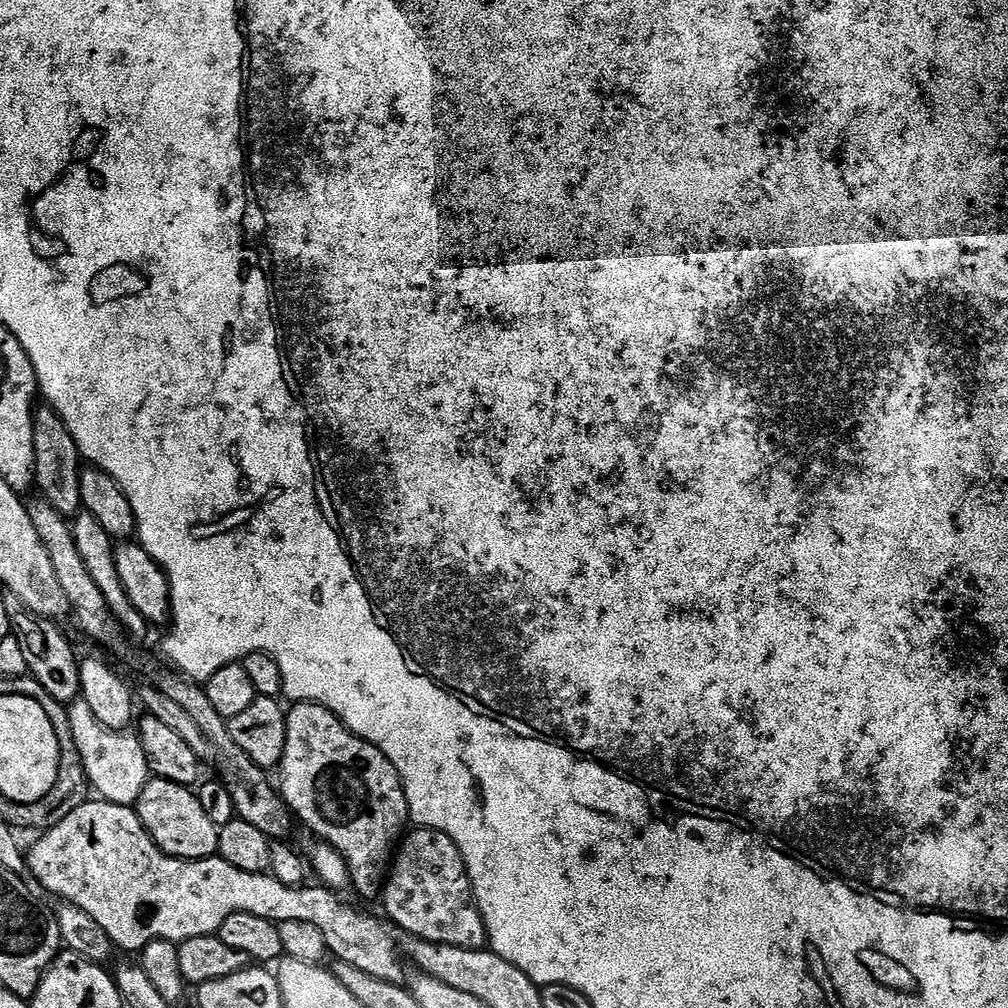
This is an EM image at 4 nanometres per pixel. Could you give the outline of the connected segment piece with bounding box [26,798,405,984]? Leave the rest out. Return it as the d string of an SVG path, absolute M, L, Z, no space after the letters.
M88 798L76 810L70 810L70 814L66 814L66 818L62 818L62 822L58 822L58 826L49 828L43 834L40 834L32 846L27 849L26 855L28 855L28 868L32 871L33 877L31 876L31 879L33 881L36 879L50 895L57 896L57 901L73 904L79 910L84 910L86 914L90 914L90 917L94 918L94 921L98 922L99 926L102 926L102 930L106 932L112 940L113 945L119 951L121 948L124 952L139 954L148 943L152 943L154 940L179 942L181 940L189 940L190 938L198 938L199 936L211 936L219 933L222 922L226 922L226 918L230 918L230 914L245 912L246 914L258 914L258 918L271 920L277 926L282 922L310 922L310 926L315 926L322 933L322 938L326 938L328 951L335 959L341 960L342 962L350 962L350 966L354 966L374 978L382 978L382 982L394 982L398 984L405 979L403 977L404 964L400 961L399 938L401 939L401 937L383 919L380 921L376 916L367 916L366 913L359 912L358 909L351 908L348 904L343 904L336 897L339 895L333 889L323 886L315 886L316 888L308 888L309 886L286 886L286 882L278 882L278 878L274 878L270 874L238 870L238 866L230 866L230 862L220 859L219 855L209 856L206 860L179 860L176 856L168 856L154 842L154 838L150 838L146 826L142 826L142 822L138 818L135 807L126 804L111 804L109 800Z

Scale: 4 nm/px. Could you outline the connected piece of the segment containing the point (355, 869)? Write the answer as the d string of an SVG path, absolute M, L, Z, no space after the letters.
M303 702L293 703L291 707L286 712L286 748L278 769L278 791L293 817L299 823L301 820L316 835L317 841L329 844L344 859L348 879L357 894L368 900L375 896L377 899L384 891L394 849L405 831L404 823L407 825L410 820L400 776L382 750L355 736L330 709Z

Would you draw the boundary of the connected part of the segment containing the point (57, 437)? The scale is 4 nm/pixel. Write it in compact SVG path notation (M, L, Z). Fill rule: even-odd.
M40 406L33 411L34 426L34 470L36 471L35 487L40 488L39 495L50 506L65 518L75 517L81 511L82 486L80 473L82 457L74 438L70 438L70 430L66 430L66 422L58 418L58 414L47 406Z

